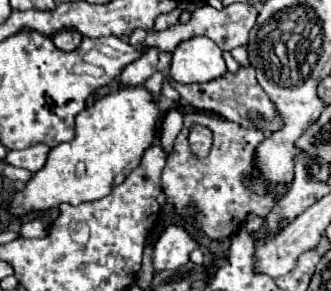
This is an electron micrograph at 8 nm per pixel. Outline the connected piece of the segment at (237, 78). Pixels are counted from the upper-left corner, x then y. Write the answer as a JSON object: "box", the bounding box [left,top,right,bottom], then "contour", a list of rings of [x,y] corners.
{"box":[165,66,281,132],"contour":[[[241,66],[237,74],[227,72],[225,76],[211,80],[207,84],[179,84],[179,82],[171,80],[171,76],[165,72],[165,82],[169,82],[181,94],[181,98],[197,110],[213,112],[213,114],[219,114],[227,120],[233,120],[245,128],[257,128],[263,132],[275,132],[281,128],[281,120],[275,112],[275,106],[269,100],[269,96],[263,92],[263,88],[257,84],[255,70],[251,66],[249,68]]]}

